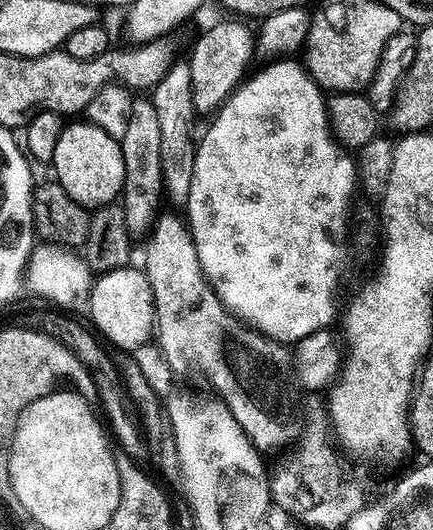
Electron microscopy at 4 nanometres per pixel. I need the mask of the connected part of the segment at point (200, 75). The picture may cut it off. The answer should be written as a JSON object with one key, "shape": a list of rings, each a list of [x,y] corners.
{"shape":[[[228,19],[212,25],[196,41],[192,57],[187,58],[192,80],[192,94],[197,114],[209,113],[227,100],[227,98],[245,80],[249,72],[248,64],[254,61],[254,33],[247,29],[240,19]]]}

